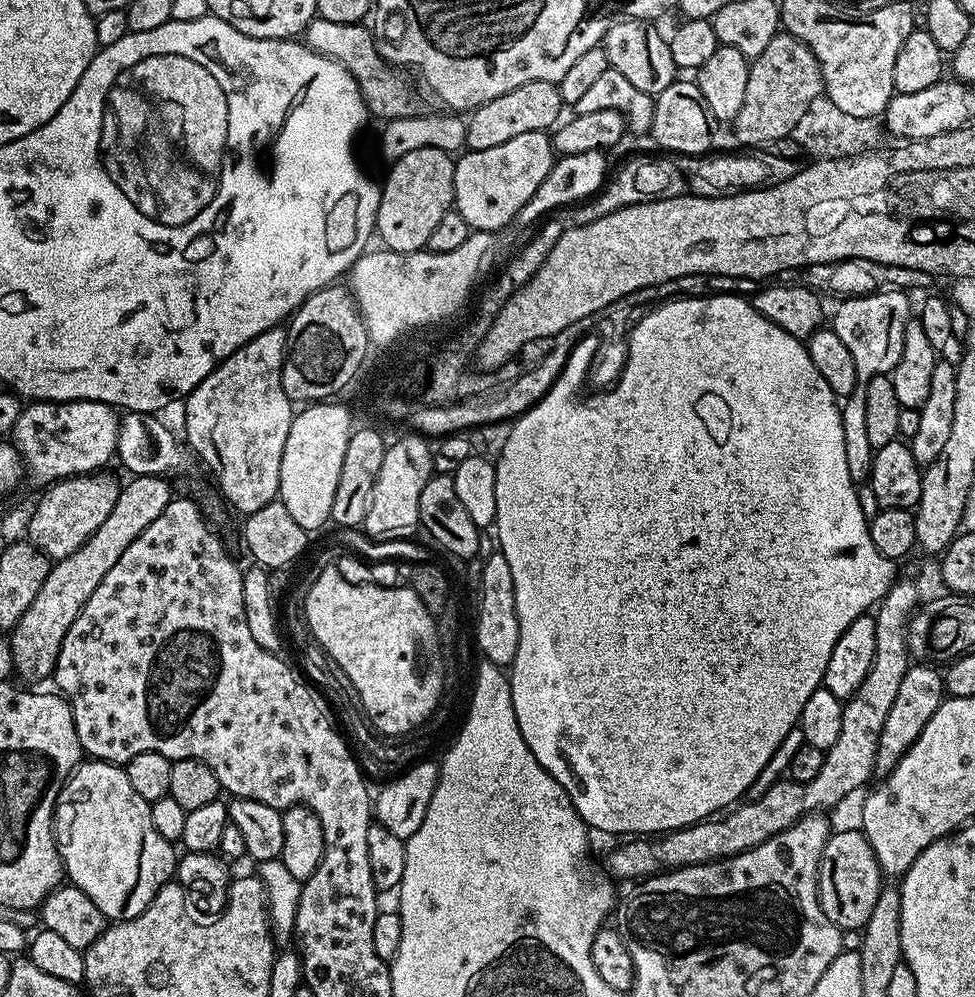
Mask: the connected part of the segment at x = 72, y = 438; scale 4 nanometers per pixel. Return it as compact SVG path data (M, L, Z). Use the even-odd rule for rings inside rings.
M37 400L21 407L10 440L19 450L30 476L47 486L65 476L87 476L89 472L101 471L107 465L104 463L116 456L119 429L120 416L110 404L93 400Z

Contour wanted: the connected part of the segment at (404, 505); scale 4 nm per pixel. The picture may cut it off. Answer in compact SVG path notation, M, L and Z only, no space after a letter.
M419 434L400 436L389 443L384 450L382 467L378 469L378 478L374 482L374 490L370 494L370 506L366 510L366 518L362 531L368 537L388 538L393 534L404 534L407 528L416 528L420 523L418 502L422 499L422 489L433 476L433 445Z

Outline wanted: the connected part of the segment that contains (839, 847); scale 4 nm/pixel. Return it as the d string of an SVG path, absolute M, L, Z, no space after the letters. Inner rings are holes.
M853 828L845 832L833 831L829 835L820 859L820 878L816 882L826 918L830 918L830 922L834 922L841 930L863 929L870 913L874 911L874 902L878 902L882 887L878 858L863 831Z

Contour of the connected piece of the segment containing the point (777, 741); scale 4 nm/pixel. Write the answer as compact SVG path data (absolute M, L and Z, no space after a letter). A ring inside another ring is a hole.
M692 294L687 298L666 299L659 306L648 311L652 310L653 312L646 313L633 328L630 328L628 361L622 373L625 384L621 385L620 392L612 392L611 398L602 398L599 404L586 404L583 405L582 410L578 409L577 404L572 400L571 392L575 383L579 383L579 375L582 374L588 361L586 346L582 342L577 344L568 356L565 371L561 373L559 380L552 383L550 391L523 416L516 417L514 423L507 429L506 444L502 446L500 454L494 460L498 490L494 533L496 532L496 540L500 543L497 544L498 550L510 566L510 578L514 578L514 602L520 631L518 654L514 654L514 662L510 665L512 705L514 714L518 718L518 730L522 730L522 738L526 746L530 746L534 758L538 758L540 765L564 787L570 802L576 807L584 823L589 829L596 831L597 828L600 832L667 834L677 832L679 828L690 828L702 820L731 809L759 778L762 768L773 757L774 750L781 745L786 734L799 725L802 706L806 706L810 694L814 694L814 690L818 690L824 683L826 662L830 662L830 653L834 650L834 646L838 646L838 638L846 634L854 618L865 615L873 605L883 600L898 579L897 561L886 558L872 546L872 539L868 533L870 520L867 515L864 517L864 508L860 505L859 494L856 493L857 481L850 478L850 466L846 466L846 442L842 438L842 418L840 417L841 405L830 390L830 386L826 386L826 378L822 378L814 362L810 362L805 341L786 334L786 330L770 322L770 318L762 318L762 314L754 310L751 299L740 294Z

